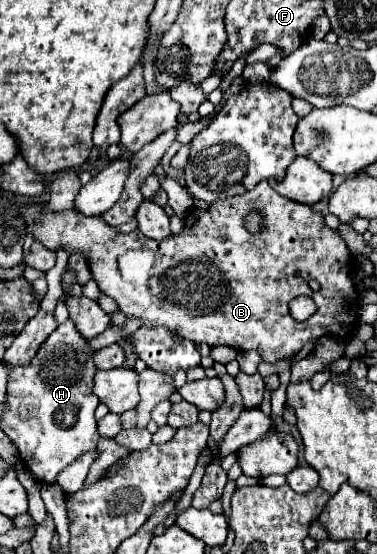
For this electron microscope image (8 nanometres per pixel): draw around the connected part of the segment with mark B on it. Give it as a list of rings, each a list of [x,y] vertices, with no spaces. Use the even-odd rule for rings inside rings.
[[[260,182],[260,186],[252,188],[248,194],[236,198],[218,198],[218,202],[212,202],[210,208],[194,208],[184,218],[182,232],[170,234],[160,242],[144,238],[140,230],[122,234],[110,228],[102,218],[88,218],[74,210],[42,214],[42,204],[36,204],[28,206],[22,216],[34,232],[34,238],[50,250],[58,250],[62,246],[68,254],[82,252],[90,262],[92,278],[98,282],[102,294],[114,298],[128,318],[142,320],[142,326],[146,328],[164,326],[172,334],[192,340],[196,346],[230,346],[238,352],[256,350],[264,362],[276,364],[280,360],[294,358],[308,342],[316,342],[322,336],[348,340],[358,324],[360,296],[352,282],[354,260],[344,238],[338,230],[326,226],[320,212],[280,196],[268,182]],[[252,208],[260,208],[264,212],[262,234],[250,234],[244,228],[244,216]],[[310,280],[316,280],[320,290],[312,290],[308,286]],[[302,294],[310,296],[318,310],[308,320],[296,322],[290,316],[288,302]]]

